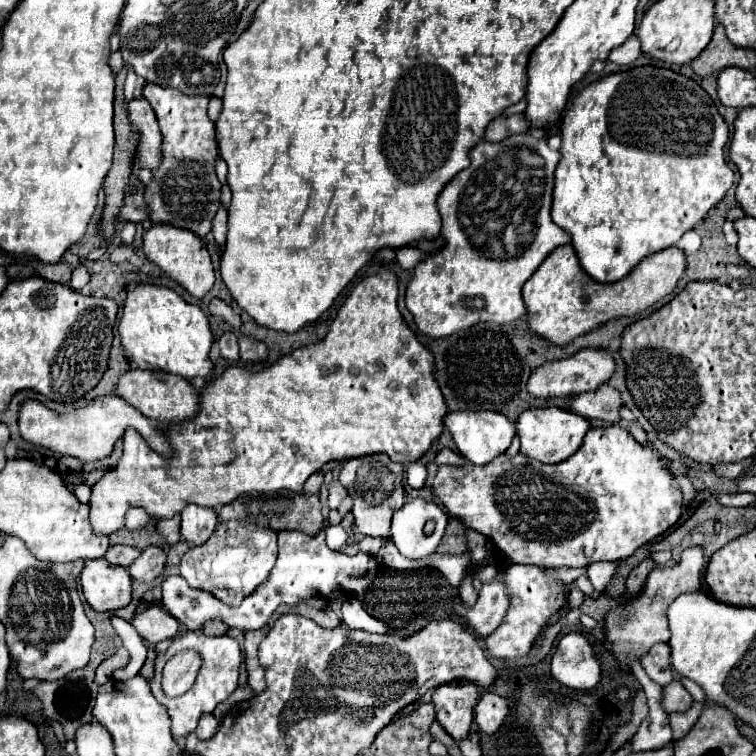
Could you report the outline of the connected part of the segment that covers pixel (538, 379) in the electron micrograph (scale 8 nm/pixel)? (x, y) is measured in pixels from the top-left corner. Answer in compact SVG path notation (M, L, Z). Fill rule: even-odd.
M583 348L583 350L579 350L577 354L573 354L569 358L537 366L537 370L533 370L533 374L529 376L527 390L529 390L529 396L533 396L533 398L573 396L573 394L597 390L603 382L607 382L611 378L613 370L615 370L615 360L611 358L611 354L607 354L605 350Z

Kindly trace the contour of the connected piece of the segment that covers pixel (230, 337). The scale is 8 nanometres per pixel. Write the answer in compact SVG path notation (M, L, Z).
M233 332L221 334L217 344L221 348L221 356L223 358L227 358L227 360L237 360L239 358L239 344L237 344L237 336Z

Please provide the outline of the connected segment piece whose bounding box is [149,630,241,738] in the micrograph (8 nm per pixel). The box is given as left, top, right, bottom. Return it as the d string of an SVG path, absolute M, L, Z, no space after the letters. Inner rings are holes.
M193 630L189 634L185 634L181 640L177 640L165 654L159 652L157 658L155 658L155 672L153 672L153 678L149 680L149 686L151 686L151 692L153 696L163 704L167 706L169 710L169 716L171 716L171 732L175 738L179 736L187 736L189 732L195 730L201 714L211 714L215 710L215 706L219 702L223 702L235 688L237 688L237 678L239 678L239 662L241 662L241 648L237 644L235 638L229 638L229 636L205 636L201 630ZM179 650L197 650L203 658L203 664L201 664L201 670L197 674L197 680L193 684L191 690L187 690L183 696L177 696L177 698L169 698L163 694L161 690L161 670L165 666L165 662L175 656Z

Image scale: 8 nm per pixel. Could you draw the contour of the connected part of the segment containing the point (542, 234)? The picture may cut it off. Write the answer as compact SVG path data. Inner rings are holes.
M525 132L513 134L501 142L481 140L469 152L469 160L471 164L447 182L437 198L437 208L443 218L441 236L445 244L439 252L425 254L425 258L415 266L413 278L407 286L405 304L419 330L433 338L449 336L477 322L505 324L519 320L527 312L523 302L523 284L531 278L547 254L571 240L549 214L553 172L559 162L559 152L547 146L547 138L537 138L535 134ZM475 298L481 298L483 306L475 306Z

